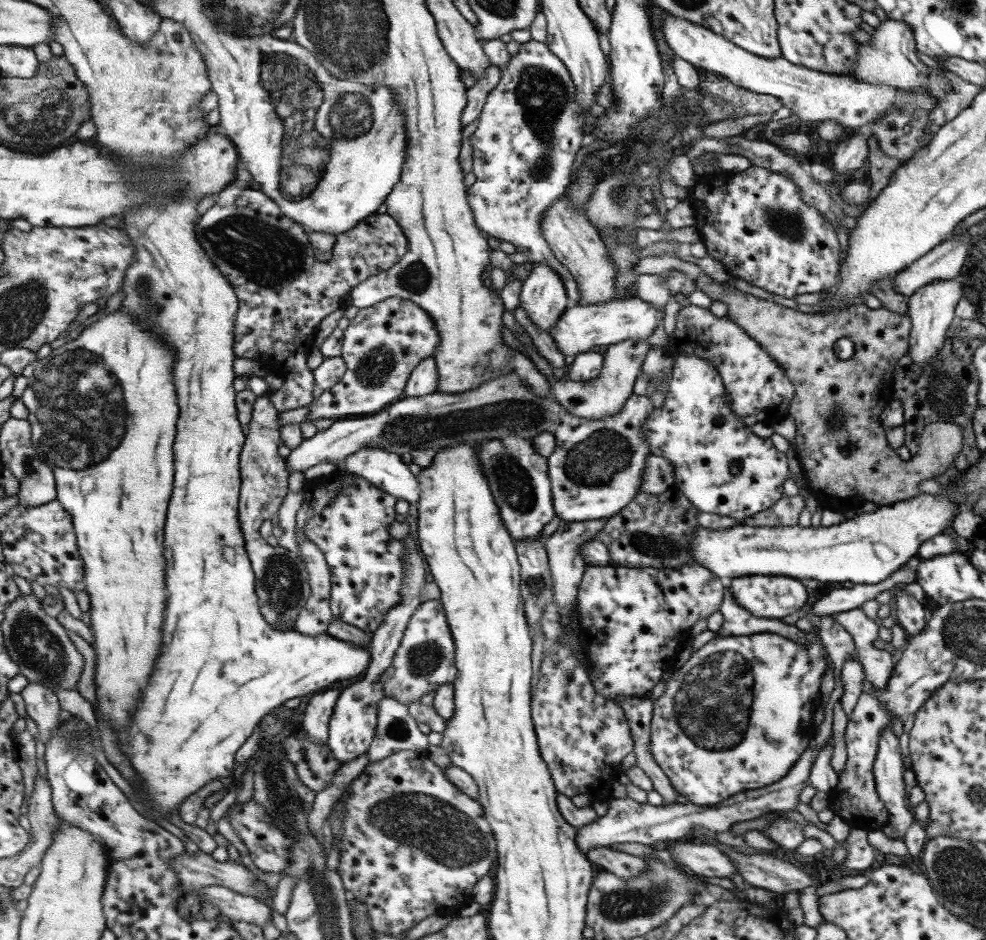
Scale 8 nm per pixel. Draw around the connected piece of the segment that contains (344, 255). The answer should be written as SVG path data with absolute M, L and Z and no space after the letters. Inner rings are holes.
M235 182L227 186L225 190L222 190L218 198L219 200L217 200L217 204L207 209L205 214L202 214L201 219L199 219L198 222L197 230L198 238L199 241L202 242L203 249L206 250L207 254L210 254L211 261L215 262L215 265L219 266L219 269L223 270L223 274L227 274L227 278L230 278L231 285L233 285L235 292L239 294L239 301L242 302L239 304L239 318L237 319L236 331L234 332L235 340L237 340L234 346L235 352L239 357L249 358L261 363L261 371L275 373L277 377L282 379L297 378L297 380L285 380L285 386L281 386L279 394L277 394L277 390L269 393L269 400L272 400L272 403L279 412L282 413L288 410L295 410L297 408L310 406L315 398L315 396L313 396L313 390L315 390L316 387L314 370L311 370L311 368L307 366L306 361L289 362L289 360L295 358L295 354L297 354L297 352L307 352L309 347L313 347L315 345L318 326L321 322L323 322L323 320L325 320L325 318L327 318L327 316L335 312L335 310L342 309L341 300L343 300L343 296L351 294L350 292L358 284L365 282L367 278L377 276L377 274L381 274L381 272L390 270L393 266L395 266L395 264L399 263L405 255L407 255L407 251L409 251L409 244L407 242L408 238L405 236L405 232L403 232L403 228L400 227L400 222L396 218L393 218L393 216L391 216L388 212L383 214L375 213L371 216L367 216L365 220L361 220L357 227L351 228L351 230L347 230L347 232L336 236L337 242L335 242L335 246L333 246L331 253L329 253L328 257L321 257L314 248L314 245L311 244L310 236L307 232L305 232L306 228L304 227L304 224L285 216L280 204L277 204L275 200L258 187L254 190ZM269 355L272 356L272 361L269 364L267 364L267 361L266 363L262 363L262 360L264 362L265 358L269 358Z

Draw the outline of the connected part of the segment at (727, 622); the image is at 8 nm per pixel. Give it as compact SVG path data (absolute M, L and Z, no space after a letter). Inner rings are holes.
M721 580L724 586L723 598L719 605L719 612L723 617L723 624L715 635L739 636L757 634L759 632L779 633L781 636L794 640L800 645L806 645L809 638L795 625L782 623L780 619L757 618L750 615L747 609L742 609L735 601L728 587L728 580Z

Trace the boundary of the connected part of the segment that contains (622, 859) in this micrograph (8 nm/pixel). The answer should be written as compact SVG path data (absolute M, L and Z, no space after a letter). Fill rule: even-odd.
M610 847L591 848L587 850L585 858L595 867L615 873L620 879L628 879L646 871L642 858L611 850Z

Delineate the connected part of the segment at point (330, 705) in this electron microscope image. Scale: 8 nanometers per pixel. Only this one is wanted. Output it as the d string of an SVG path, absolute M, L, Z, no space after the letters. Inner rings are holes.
M330 689L310 698L300 726L313 743L317 745L329 743L330 723L342 692L343 690Z

